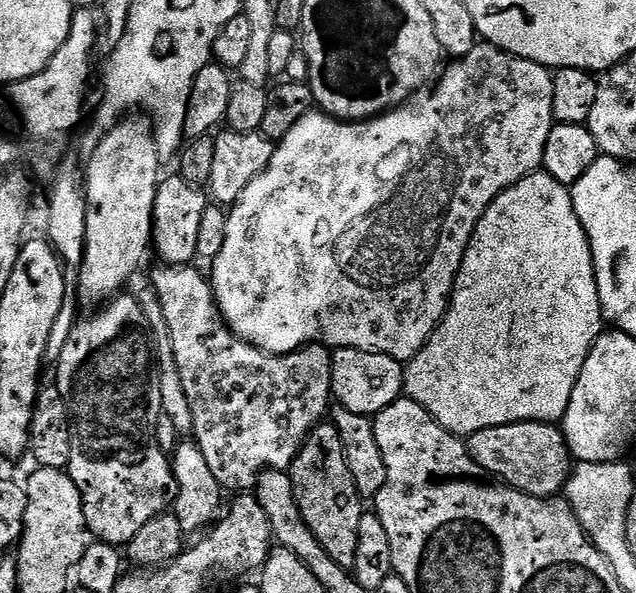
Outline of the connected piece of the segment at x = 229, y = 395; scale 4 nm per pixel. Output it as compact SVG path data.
M157 265L157 270L152 274L150 286L156 291L157 298L161 304L162 316L164 318L164 329L167 345L170 347L174 356L174 363L178 366L178 375L182 380L183 391L186 392L186 399L190 404L191 415L193 416L194 440L206 456L206 464L210 464L210 472L214 472L214 480L220 482L225 491L236 490L232 492L248 492L255 487L256 479L263 474L265 470L283 470L287 471L291 467L292 461L296 458L300 447L308 438L308 433L321 422L325 421L326 415L330 410L332 397L332 350L323 344L313 344L304 347L303 350L296 350L293 354L267 354L265 350L259 350L257 346L252 346L248 342L243 342L237 334L224 323L224 317L220 315L220 309L216 303L216 297L212 291L211 281L200 270L195 270L195 265L187 266L166 266Z

